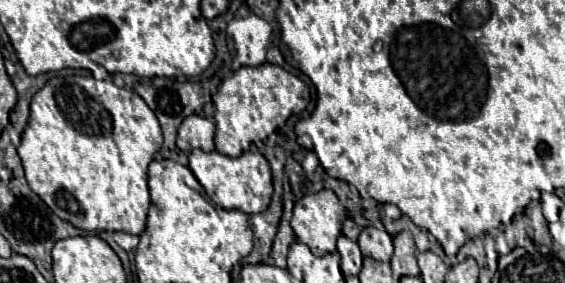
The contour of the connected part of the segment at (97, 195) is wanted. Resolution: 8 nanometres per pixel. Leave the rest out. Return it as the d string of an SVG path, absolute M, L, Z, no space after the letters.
M70 75L70 77L54 77L50 79L34 97L30 103L30 119L28 125L22 133L22 143L18 147L18 155L22 159L24 171L26 171L26 179L30 189L64 221L72 223L78 229L84 231L124 231L124 233L132 233L138 235L146 229L146 217L148 217L148 209L150 209L150 195L148 195L148 165L154 159L156 151L162 147L162 129L158 125L158 119L154 117L154 111L146 105L146 101L142 101L142 97L134 91L128 89L120 89L116 87L112 81L96 81L92 77L78 77L78 75Z

